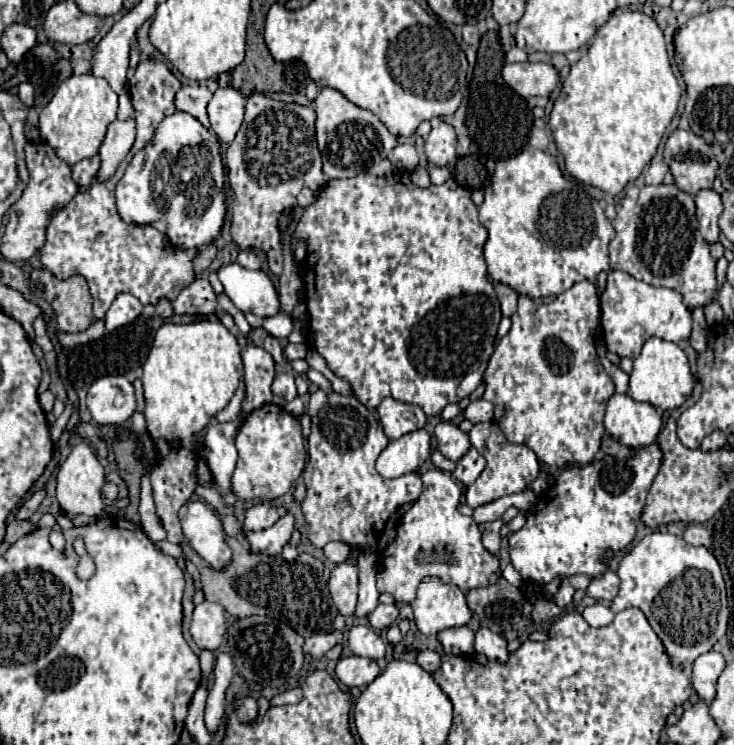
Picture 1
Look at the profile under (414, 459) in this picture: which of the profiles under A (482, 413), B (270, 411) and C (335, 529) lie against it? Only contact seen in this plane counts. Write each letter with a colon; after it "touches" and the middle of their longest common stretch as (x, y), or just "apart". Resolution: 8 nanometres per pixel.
A: apart
B: apart
C: touches (381, 474)

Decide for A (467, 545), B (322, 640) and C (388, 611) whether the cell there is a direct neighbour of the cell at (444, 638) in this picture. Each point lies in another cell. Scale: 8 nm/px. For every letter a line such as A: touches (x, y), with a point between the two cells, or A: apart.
A: apart
B: apart
C: apart

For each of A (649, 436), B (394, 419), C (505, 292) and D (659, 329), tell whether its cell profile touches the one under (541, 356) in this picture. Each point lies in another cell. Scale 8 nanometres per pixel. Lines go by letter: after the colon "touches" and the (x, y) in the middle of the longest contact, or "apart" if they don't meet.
A: touches (604, 413)
B: apart
C: touches (516, 307)
D: touches (599, 308)

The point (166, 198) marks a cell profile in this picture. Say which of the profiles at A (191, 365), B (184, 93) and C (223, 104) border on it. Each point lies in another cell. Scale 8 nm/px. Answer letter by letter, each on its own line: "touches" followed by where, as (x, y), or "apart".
A: apart
B: touches (194, 117)
C: touches (215, 133)

